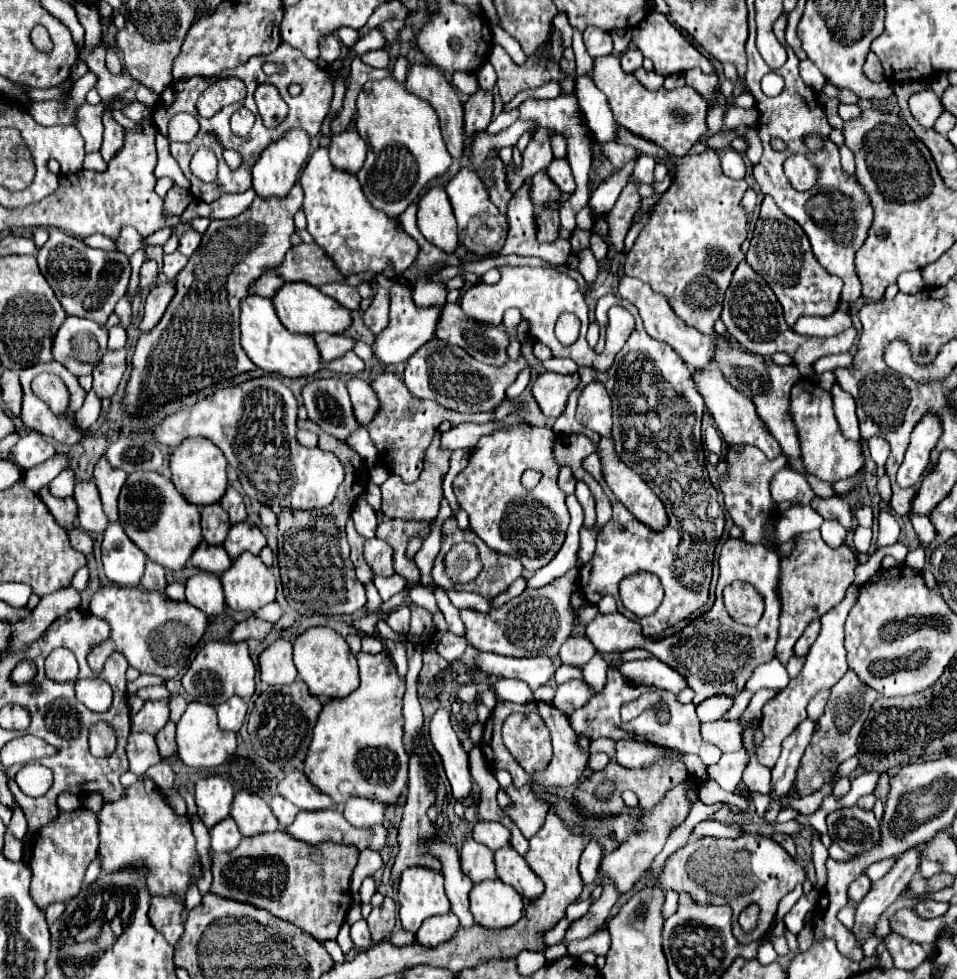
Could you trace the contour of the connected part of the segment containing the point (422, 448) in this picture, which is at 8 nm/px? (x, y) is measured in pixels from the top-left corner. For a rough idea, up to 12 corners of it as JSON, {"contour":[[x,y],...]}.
{"contour":[[394,373],[372,383],[380,411],[368,425],[392,473],[413,483],[436,427],[462,415],[422,401]]}

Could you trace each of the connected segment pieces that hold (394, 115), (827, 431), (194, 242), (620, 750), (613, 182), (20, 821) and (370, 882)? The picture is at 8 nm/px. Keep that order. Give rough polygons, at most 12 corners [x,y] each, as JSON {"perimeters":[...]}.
{"perimeters":[[[392,77],[358,95],[356,177],[400,217],[452,165],[434,109]],[[814,381],[794,385],[790,415],[806,471],[850,479],[866,463],[846,439],[832,395]],[[192,229],[180,235],[180,251],[190,257],[202,241],[202,235]],[[628,739],[616,741],[618,763],[638,769],[664,749]],[[636,159],[592,193],[590,207],[598,215],[614,207],[626,187]],[[12,805],[8,827],[18,839],[26,835],[26,819],[18,805]],[[366,877],[360,887],[362,903],[368,903],[376,891],[372,877]]]}

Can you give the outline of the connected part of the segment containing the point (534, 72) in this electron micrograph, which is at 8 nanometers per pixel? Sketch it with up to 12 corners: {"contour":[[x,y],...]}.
{"contour":[[556,29],[550,47],[522,67],[508,55],[488,59],[498,73],[502,101],[550,79],[572,93],[574,79],[558,67],[564,49]]}

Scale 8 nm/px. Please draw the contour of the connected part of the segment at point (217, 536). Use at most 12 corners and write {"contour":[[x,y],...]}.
{"contour":[[220,505],[202,507],[202,537],[222,545],[232,523]]}

